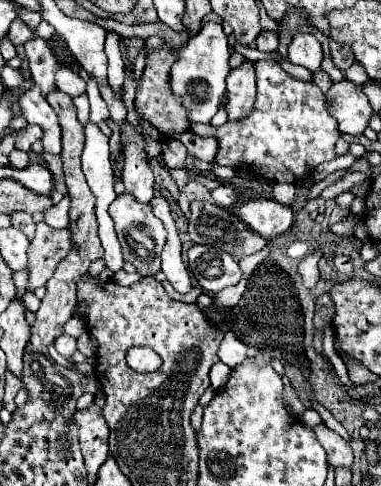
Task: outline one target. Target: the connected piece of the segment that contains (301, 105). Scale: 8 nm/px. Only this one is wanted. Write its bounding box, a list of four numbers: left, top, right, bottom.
[191,61,341,183]

